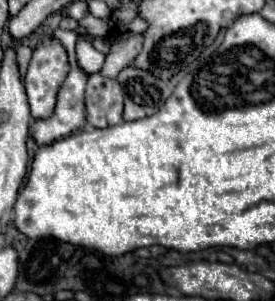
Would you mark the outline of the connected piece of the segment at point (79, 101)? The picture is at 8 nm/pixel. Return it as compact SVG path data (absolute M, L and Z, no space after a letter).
M57 28L53 32L54 36L58 38L62 44L65 46L68 54L68 60L70 64L69 73L63 81L63 85L59 87L59 93L57 93L57 105L53 109L53 113L45 119L33 119L31 123L31 137L35 139L35 143L39 147L43 145L51 145L53 141L59 141L67 135L71 135L73 131L81 129L85 125L85 105L83 105L83 93L85 93L85 83L87 83L87 77L83 75L83 71L79 69L79 65L76 59L75 45L78 32L76 31L66 31L61 28Z

